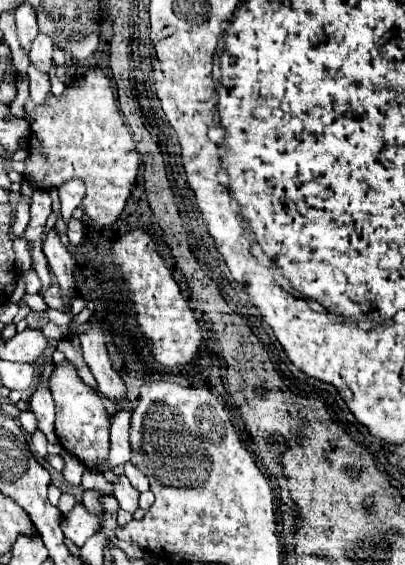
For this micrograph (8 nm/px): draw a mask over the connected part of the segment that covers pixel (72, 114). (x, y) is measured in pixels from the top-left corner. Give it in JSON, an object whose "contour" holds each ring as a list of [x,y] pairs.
{"contour":[[[91,70],[75,80],[75,86],[67,88],[61,98],[49,96],[49,104],[43,106],[27,100],[25,110],[33,118],[33,134],[29,140],[31,156],[27,160],[25,178],[31,180],[35,188],[57,188],[73,176],[83,178],[87,186],[83,198],[85,214],[97,226],[113,224],[125,208],[135,184],[139,154],[129,126],[125,126],[111,80],[101,70]]]}

